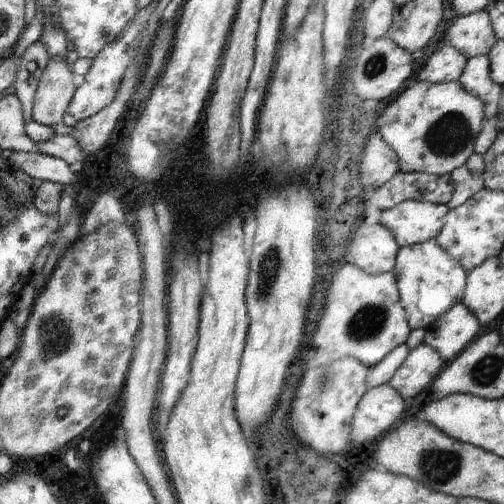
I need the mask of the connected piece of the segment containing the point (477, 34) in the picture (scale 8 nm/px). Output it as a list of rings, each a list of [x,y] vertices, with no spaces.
[[[486,10],[457,17],[448,28],[447,45],[468,59],[487,56],[496,42],[490,14]]]

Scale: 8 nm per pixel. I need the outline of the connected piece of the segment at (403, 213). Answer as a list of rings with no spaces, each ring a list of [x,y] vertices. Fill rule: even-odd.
[[[408,200],[382,211],[379,224],[394,234],[398,246],[415,246],[438,237],[448,212],[447,205]]]

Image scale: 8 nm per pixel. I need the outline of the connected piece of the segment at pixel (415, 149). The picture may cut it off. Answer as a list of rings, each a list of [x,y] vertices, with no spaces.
[[[415,80],[386,108],[378,120],[378,130],[384,142],[396,152],[400,171],[449,176],[466,165],[470,156],[476,153],[474,144],[484,118],[484,100],[464,90],[459,81],[430,83]]]

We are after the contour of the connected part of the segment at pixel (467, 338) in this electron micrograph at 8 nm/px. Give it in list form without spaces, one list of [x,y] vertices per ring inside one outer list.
[[[458,302],[430,322],[425,329],[423,344],[434,348],[444,361],[452,362],[476,339],[481,325],[472,310]]]

